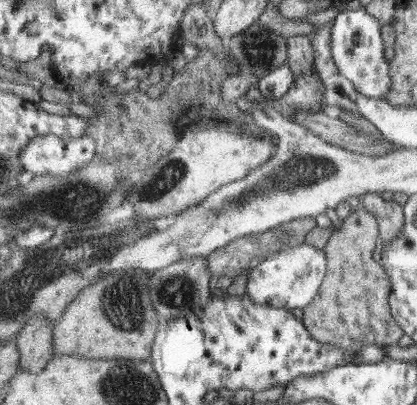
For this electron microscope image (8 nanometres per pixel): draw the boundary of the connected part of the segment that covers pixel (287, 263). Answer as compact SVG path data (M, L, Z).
M307 243L289 249L284 248L252 268L247 285L248 294L254 297L254 301L258 301L262 305L291 310L294 308L305 309L320 294L330 264L328 256L325 249L318 249Z

